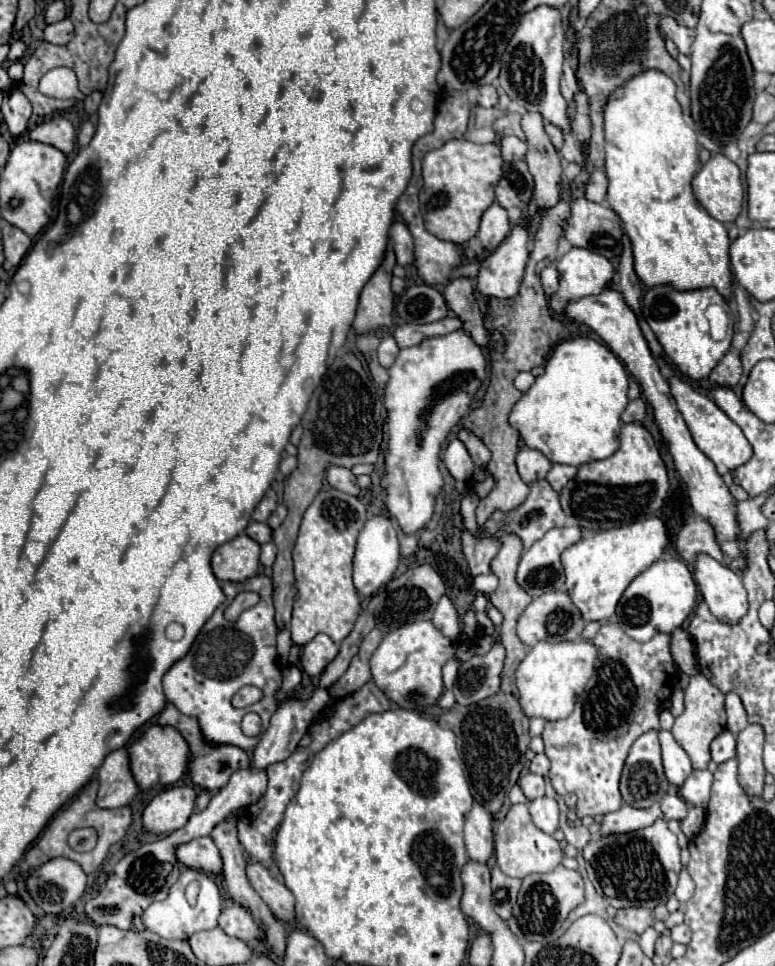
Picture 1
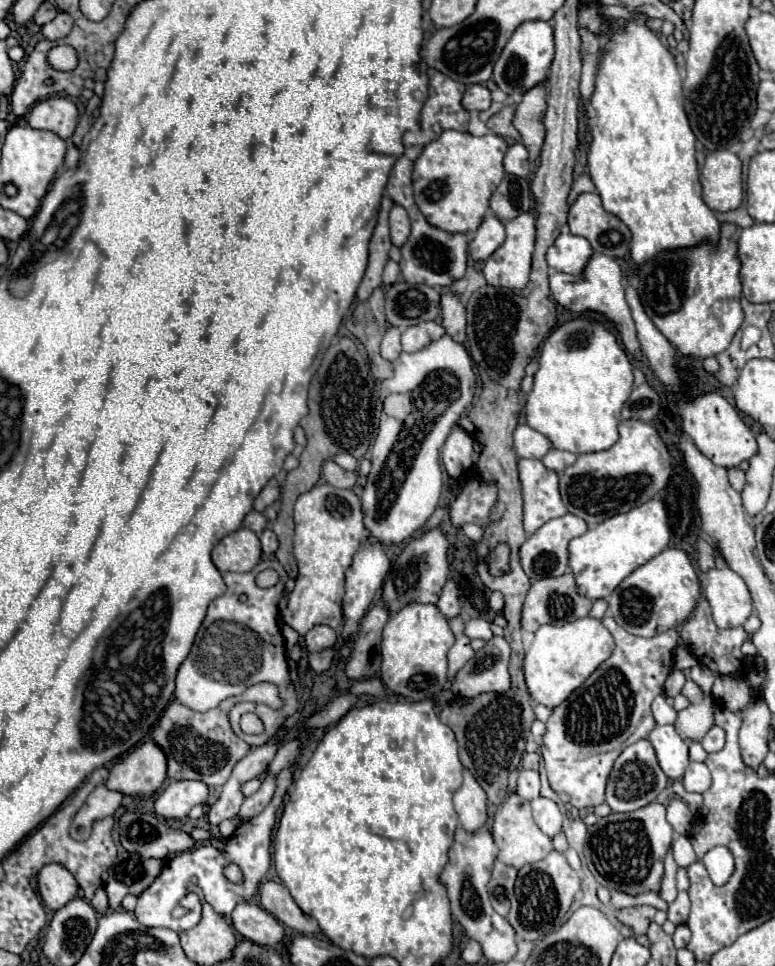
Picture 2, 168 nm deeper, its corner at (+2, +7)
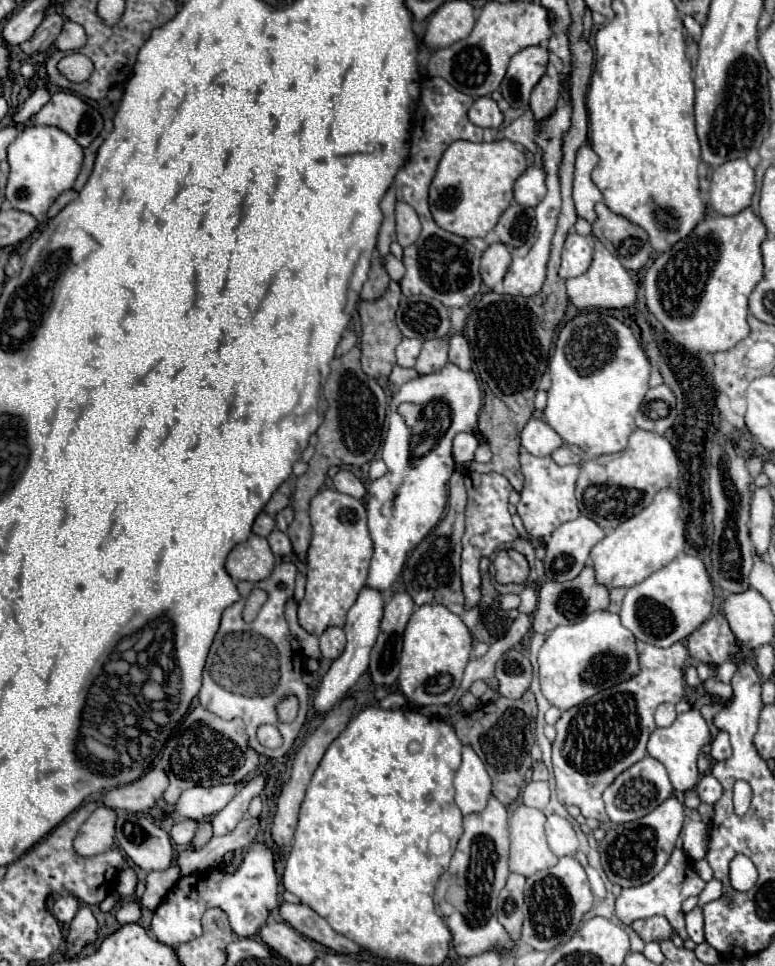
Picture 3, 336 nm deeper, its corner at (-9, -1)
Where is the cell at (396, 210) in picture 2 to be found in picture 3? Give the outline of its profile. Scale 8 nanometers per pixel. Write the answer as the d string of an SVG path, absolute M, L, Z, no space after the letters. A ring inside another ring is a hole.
M397 203L395 205L395 219L397 219L397 241L401 247L411 245L421 231L421 221L415 213L415 209L407 203Z

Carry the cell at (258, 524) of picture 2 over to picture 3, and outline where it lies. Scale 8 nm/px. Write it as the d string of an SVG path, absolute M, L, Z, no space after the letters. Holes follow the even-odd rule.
M261 511L253 523L253 533L255 535L261 535L261 537L267 537L271 531L275 529L275 519L271 515L267 515L265 511Z

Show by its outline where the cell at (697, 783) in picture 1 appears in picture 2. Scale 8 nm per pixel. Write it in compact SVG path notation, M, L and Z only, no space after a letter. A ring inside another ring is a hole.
M692 761L690 767L686 769L684 777L682 777L682 783L684 783L684 789L690 793L704 793L712 783L706 763L694 763Z

